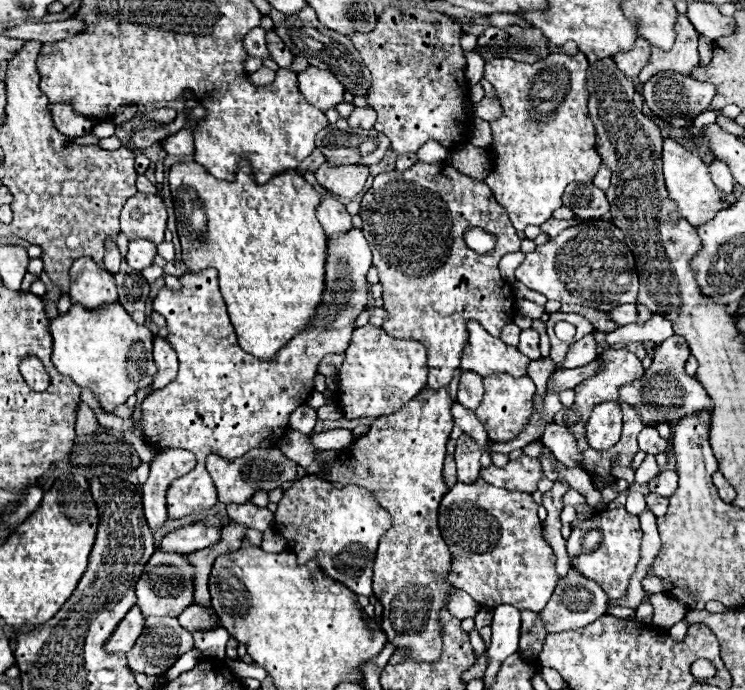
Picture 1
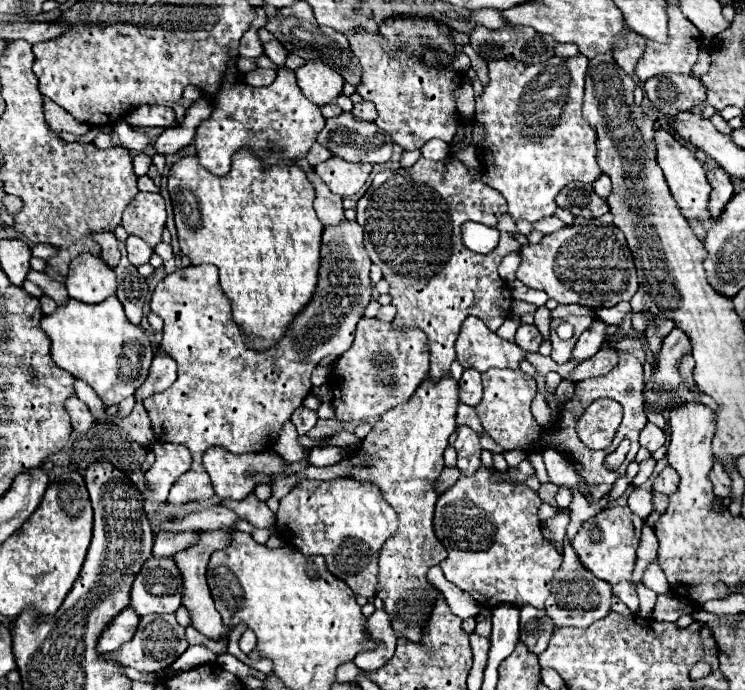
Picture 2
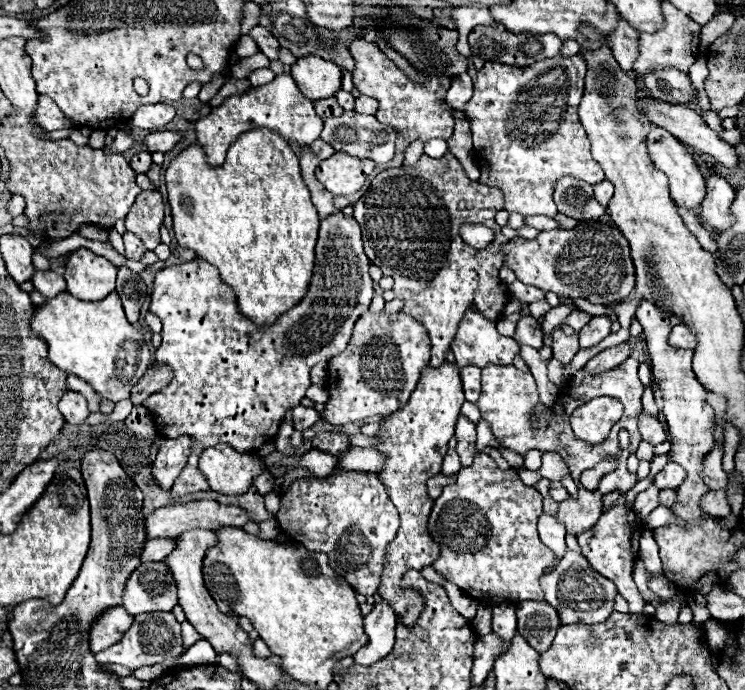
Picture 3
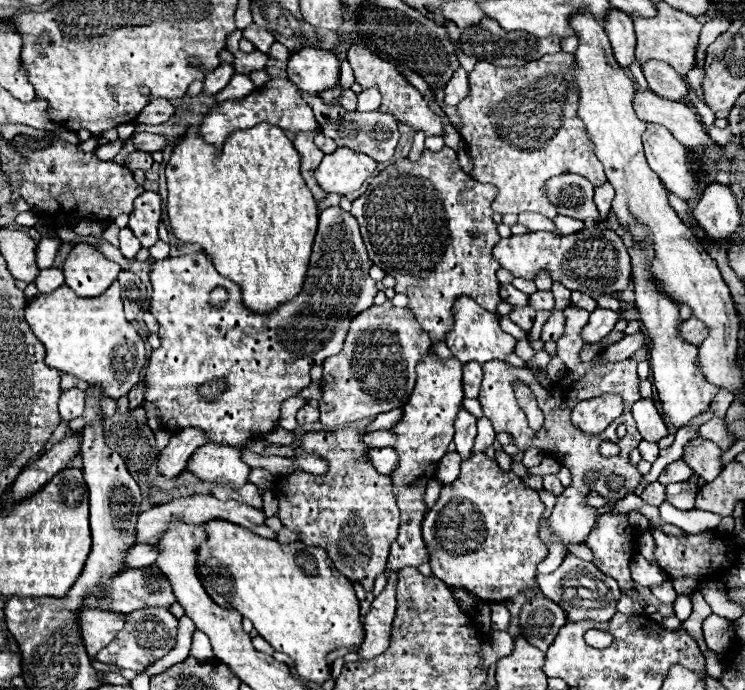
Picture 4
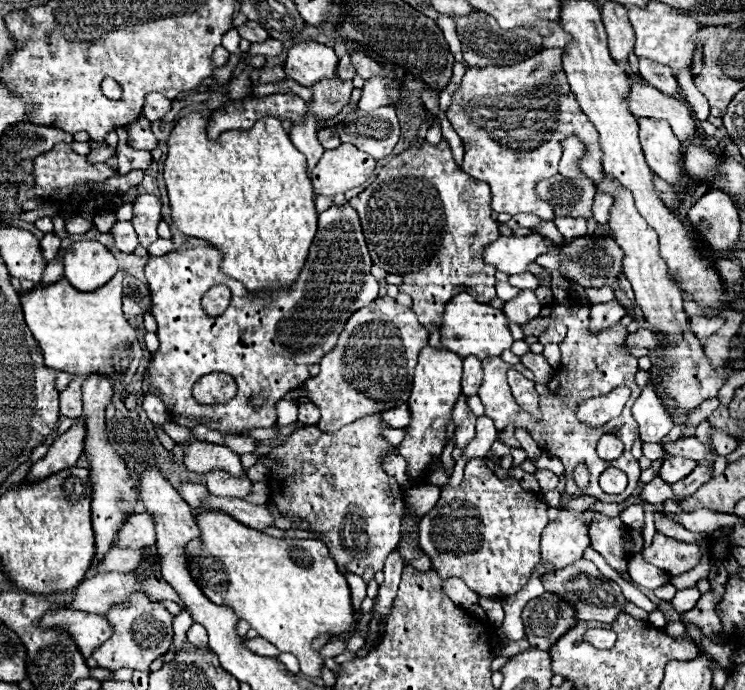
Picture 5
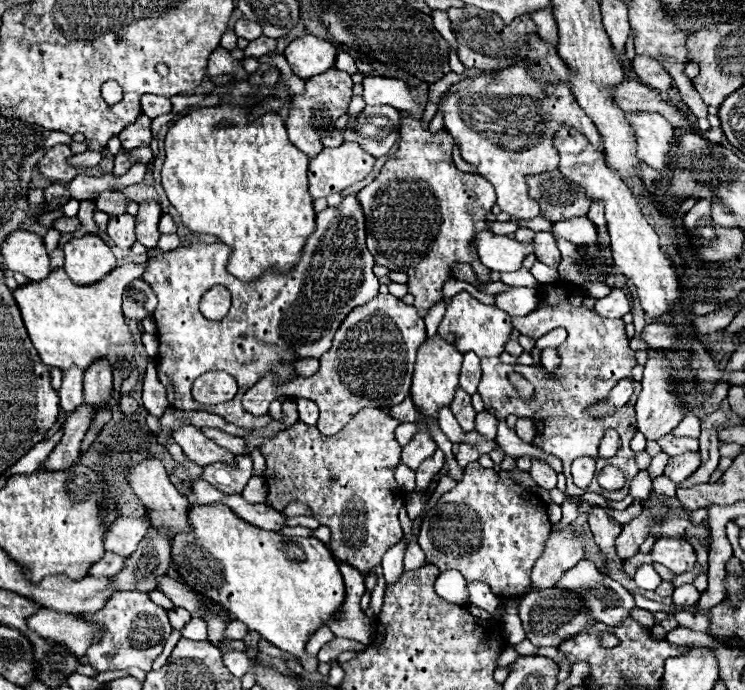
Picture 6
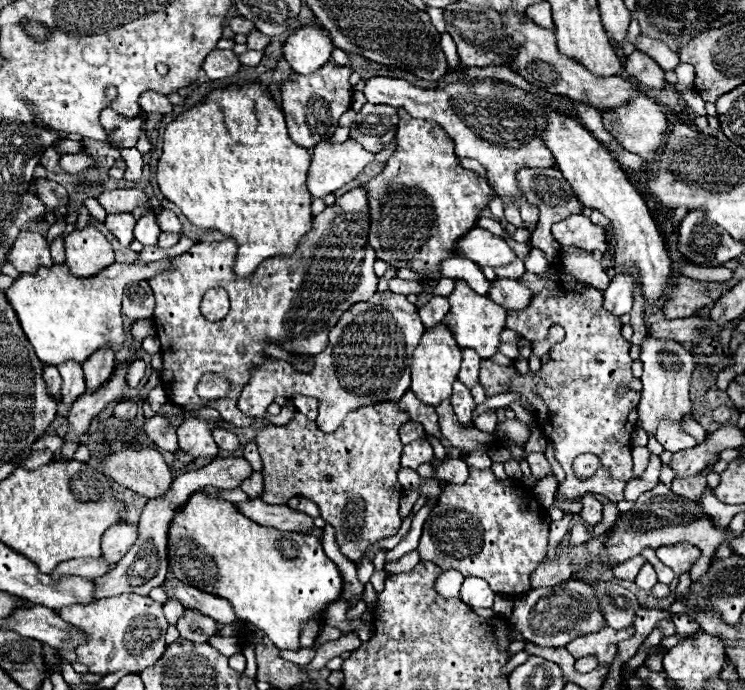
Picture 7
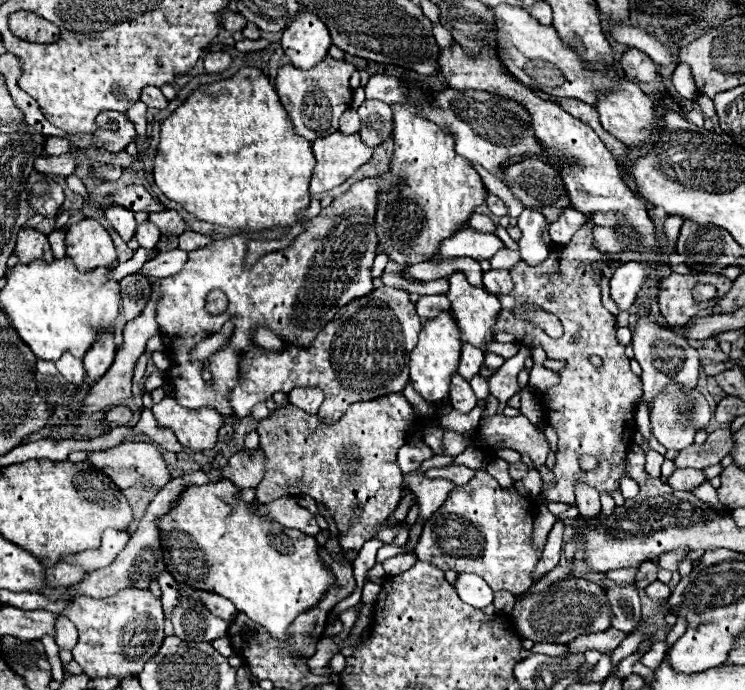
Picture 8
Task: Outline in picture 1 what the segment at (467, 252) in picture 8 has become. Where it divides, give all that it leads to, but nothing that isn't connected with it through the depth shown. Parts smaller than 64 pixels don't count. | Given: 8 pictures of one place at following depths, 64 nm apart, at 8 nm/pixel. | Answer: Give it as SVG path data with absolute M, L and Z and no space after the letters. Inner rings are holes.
M584 220L582 224L568 228L568 232L560 232L556 238L550 238L550 242L526 254L526 260L516 268L516 280L520 280L526 288L544 294L548 300L590 306L604 312L610 312L622 304L636 304L638 296L638 274L634 266L634 256L626 246L624 234L606 220Z

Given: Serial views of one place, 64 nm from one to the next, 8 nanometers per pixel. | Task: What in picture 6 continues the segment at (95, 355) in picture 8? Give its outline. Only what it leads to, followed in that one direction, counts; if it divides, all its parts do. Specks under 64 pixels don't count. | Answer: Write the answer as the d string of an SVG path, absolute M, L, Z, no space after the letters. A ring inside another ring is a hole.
M98 360L84 372L84 404L102 412L112 398L112 368L108 360Z

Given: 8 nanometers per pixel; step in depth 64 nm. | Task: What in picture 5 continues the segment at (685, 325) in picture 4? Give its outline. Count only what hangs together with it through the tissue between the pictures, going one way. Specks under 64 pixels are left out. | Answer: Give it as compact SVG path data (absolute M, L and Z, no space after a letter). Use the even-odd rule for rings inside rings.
M692 316L692 318L688 320L688 330L690 330L698 340L704 340L704 338L712 336L722 324L724 324L722 318L708 320L708 318L702 318L702 316Z

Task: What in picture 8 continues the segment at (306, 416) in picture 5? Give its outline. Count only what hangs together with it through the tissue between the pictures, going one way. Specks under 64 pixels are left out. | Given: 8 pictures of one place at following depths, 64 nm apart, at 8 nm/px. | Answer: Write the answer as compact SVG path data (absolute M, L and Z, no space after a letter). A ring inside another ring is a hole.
M296 388L288 394L288 400L294 406L298 406L300 410L304 410L308 414L316 414L322 400L324 400L324 394L320 394L318 388L308 388L308 390L306 388Z

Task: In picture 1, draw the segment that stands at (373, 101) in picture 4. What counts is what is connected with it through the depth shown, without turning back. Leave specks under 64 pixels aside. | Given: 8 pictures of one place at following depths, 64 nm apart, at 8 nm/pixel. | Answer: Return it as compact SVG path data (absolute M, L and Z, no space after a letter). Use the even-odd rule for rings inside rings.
M354 108L354 112L348 116L348 124L350 128L374 128L376 124L376 112L372 108Z

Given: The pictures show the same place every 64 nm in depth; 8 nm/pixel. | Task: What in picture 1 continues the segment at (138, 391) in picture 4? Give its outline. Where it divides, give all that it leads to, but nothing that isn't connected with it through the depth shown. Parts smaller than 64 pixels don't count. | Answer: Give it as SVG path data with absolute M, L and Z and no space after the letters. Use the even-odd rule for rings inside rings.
M156 336L154 338L154 362L158 366L158 374L154 378L154 384L152 388L154 390L160 390L164 388L166 384L170 384L174 378L176 378L176 372L178 372L178 358L176 358L176 352L170 348L170 344Z

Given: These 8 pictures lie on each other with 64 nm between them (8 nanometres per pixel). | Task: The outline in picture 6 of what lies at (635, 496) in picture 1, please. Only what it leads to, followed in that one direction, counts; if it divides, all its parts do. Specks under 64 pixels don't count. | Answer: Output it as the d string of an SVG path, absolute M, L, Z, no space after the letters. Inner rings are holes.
M656 476L652 482L652 494L660 494L660 496L674 496L676 494L676 484L666 478L666 476Z

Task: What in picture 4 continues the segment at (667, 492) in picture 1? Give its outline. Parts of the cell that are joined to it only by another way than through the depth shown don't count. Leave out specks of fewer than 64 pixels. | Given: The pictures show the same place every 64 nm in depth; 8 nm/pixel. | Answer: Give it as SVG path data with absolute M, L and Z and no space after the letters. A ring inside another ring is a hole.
M676 460L676 462L670 462L662 470L662 474L658 476L658 482L662 486L668 486L668 484L676 484L676 482L686 482L690 476L692 476L692 468L684 460Z

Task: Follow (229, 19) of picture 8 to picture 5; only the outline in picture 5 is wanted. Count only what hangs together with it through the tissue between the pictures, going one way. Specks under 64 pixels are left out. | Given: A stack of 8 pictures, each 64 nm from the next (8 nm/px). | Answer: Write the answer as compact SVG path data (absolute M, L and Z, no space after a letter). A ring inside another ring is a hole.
M246 22L244 26L238 28L238 32L240 32L240 36L244 40L250 40L252 44L260 44L260 42L264 42L264 40L270 38L270 34L262 26L258 26L256 22Z

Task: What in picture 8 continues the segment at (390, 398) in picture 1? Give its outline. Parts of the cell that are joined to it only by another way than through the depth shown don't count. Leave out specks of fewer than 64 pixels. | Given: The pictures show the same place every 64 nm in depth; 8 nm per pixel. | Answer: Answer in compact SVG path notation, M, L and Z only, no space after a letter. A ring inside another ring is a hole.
M382 286L368 296L352 300L310 348L286 346L282 352L266 352L260 346L250 346L240 358L242 378L229 396L235 420L250 416L254 406L266 402L272 394L290 394L294 388L320 388L324 392L318 418L326 426L338 422L354 402L402 392L408 384L408 356L422 330L416 306L408 296L404 290Z

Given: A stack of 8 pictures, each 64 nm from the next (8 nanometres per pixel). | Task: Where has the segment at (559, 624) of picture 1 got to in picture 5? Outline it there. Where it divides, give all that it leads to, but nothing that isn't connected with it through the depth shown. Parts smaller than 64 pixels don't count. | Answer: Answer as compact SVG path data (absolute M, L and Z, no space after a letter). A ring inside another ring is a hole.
M584 558L556 570L552 574L542 576L542 584L544 584L546 592L556 594L562 600L570 602L576 608L576 618L578 620L596 620L596 622L612 624L614 618L622 612L622 606L626 602L620 586L614 580L608 580L606 576L602 576L598 572L598 568Z

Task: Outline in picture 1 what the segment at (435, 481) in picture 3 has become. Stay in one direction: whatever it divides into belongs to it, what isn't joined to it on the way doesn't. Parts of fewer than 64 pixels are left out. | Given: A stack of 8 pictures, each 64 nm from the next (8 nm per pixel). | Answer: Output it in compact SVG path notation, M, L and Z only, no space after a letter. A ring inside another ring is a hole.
M448 454L446 462L444 462L444 480L448 486L456 484L456 464L454 464L454 456Z

